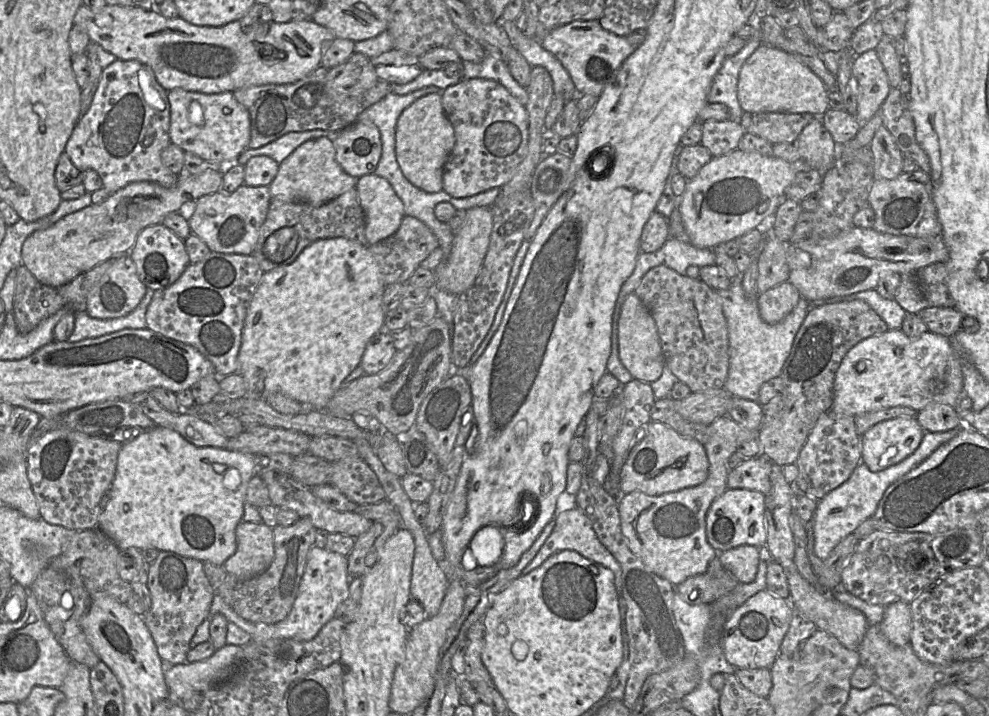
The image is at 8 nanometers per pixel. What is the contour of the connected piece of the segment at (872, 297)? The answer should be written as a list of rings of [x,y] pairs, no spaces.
[[[876,289],[865,290],[840,300],[865,301],[886,323],[888,330],[900,329],[907,312],[893,299],[883,298]]]

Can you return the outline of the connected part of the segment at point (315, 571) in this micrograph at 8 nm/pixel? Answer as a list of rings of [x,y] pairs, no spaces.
[[[315,544],[308,552],[296,599],[291,611],[285,619],[274,624],[247,621],[239,616],[233,608],[216,593],[214,594],[210,606],[210,614],[223,614],[229,622],[233,622],[250,634],[251,640],[255,642],[265,642],[277,638],[309,641],[334,617],[337,607],[348,597],[350,580],[347,556],[329,551],[325,549],[322,544]]]

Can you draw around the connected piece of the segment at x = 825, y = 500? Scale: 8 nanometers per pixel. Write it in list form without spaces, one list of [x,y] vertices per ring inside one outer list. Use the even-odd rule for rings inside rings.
[[[960,419],[960,426],[944,432],[925,432],[918,448],[901,462],[879,472],[871,472],[866,464],[860,462],[851,476],[842,485],[818,500],[814,513],[813,537],[814,553],[825,560],[831,551],[866,519],[872,518],[885,491],[905,474],[927,459],[937,448],[957,435],[959,428],[973,429],[966,420]]]

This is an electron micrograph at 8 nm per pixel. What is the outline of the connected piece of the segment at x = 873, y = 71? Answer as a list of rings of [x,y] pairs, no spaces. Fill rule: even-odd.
[[[876,49],[854,57],[854,74],[859,84],[856,119],[862,127],[880,113],[892,87]]]

